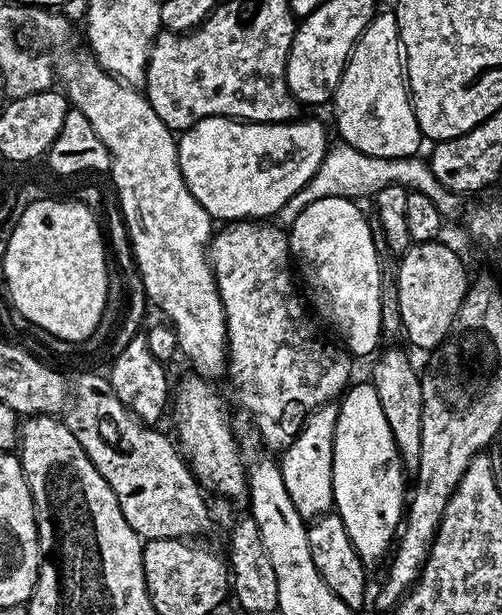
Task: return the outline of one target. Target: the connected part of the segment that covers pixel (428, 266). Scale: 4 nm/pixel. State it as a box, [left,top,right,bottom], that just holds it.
[398,239,470,350]

